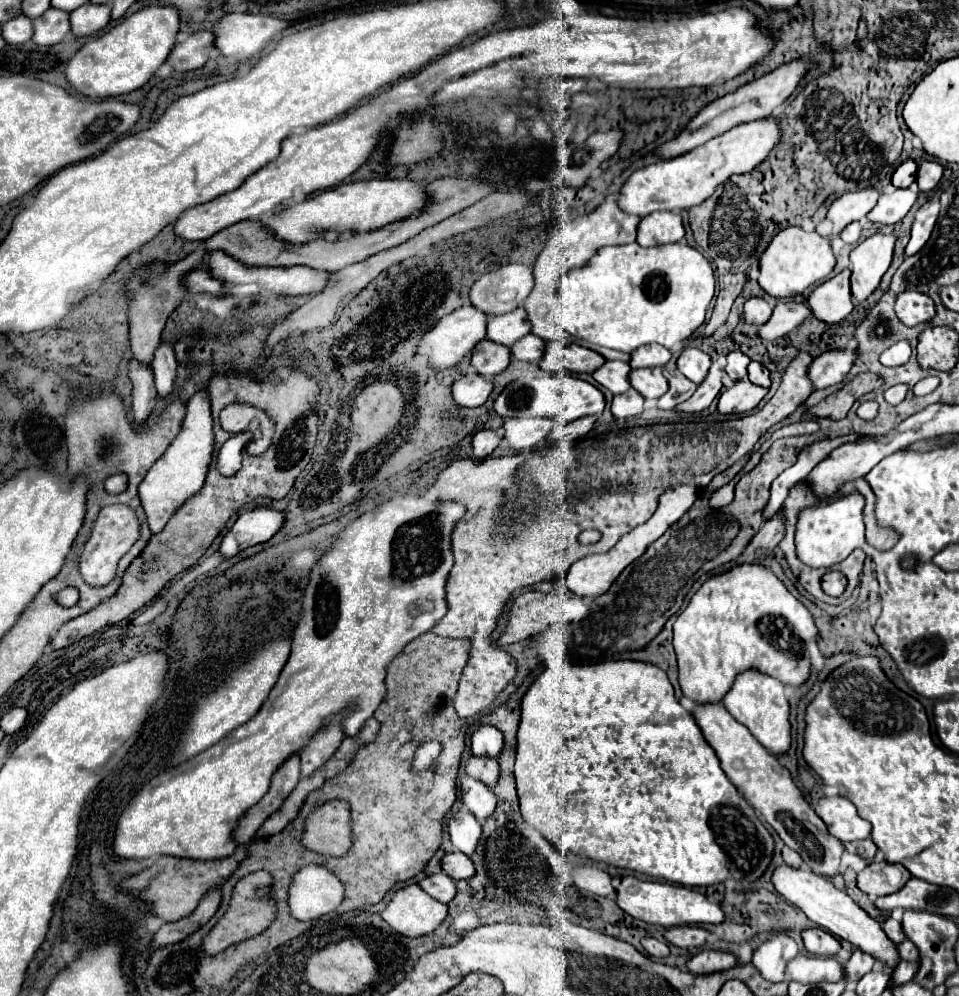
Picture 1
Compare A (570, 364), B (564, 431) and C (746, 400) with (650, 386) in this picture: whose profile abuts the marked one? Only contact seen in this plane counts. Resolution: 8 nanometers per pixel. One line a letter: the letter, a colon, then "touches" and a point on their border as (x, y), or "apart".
A: apart
B: apart
C: apart

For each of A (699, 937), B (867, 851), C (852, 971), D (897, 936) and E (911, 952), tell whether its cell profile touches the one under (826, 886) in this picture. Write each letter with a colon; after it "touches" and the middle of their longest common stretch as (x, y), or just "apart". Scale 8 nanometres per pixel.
A: apart
B: apart
C: touches (866, 952)
D: touches (887, 935)
E: touches (898, 952)

